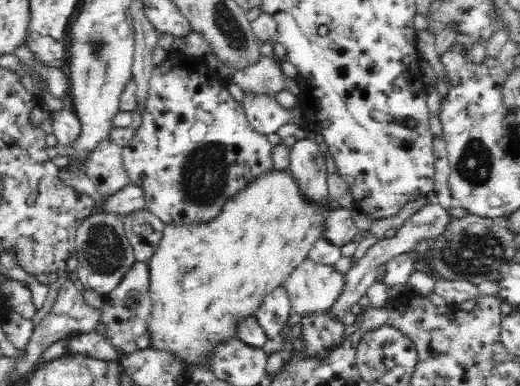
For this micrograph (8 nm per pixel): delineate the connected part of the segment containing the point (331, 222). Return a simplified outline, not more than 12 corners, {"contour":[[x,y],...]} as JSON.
{"contour":[[332,206],[322,237],[339,248],[359,231],[349,210]]}

